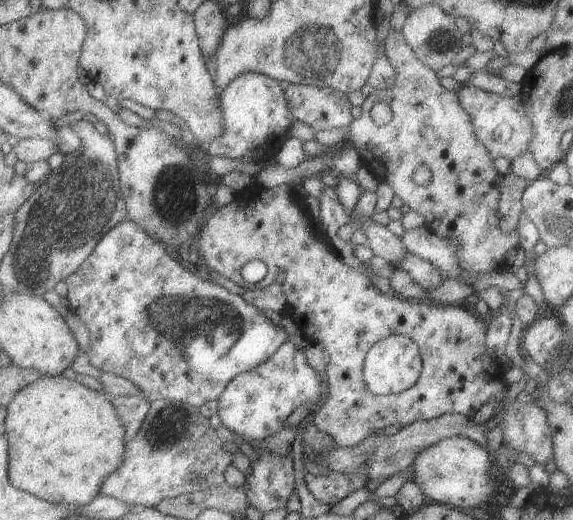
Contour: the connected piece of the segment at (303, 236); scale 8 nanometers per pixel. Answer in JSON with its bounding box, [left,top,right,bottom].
[196,183,553,465]

